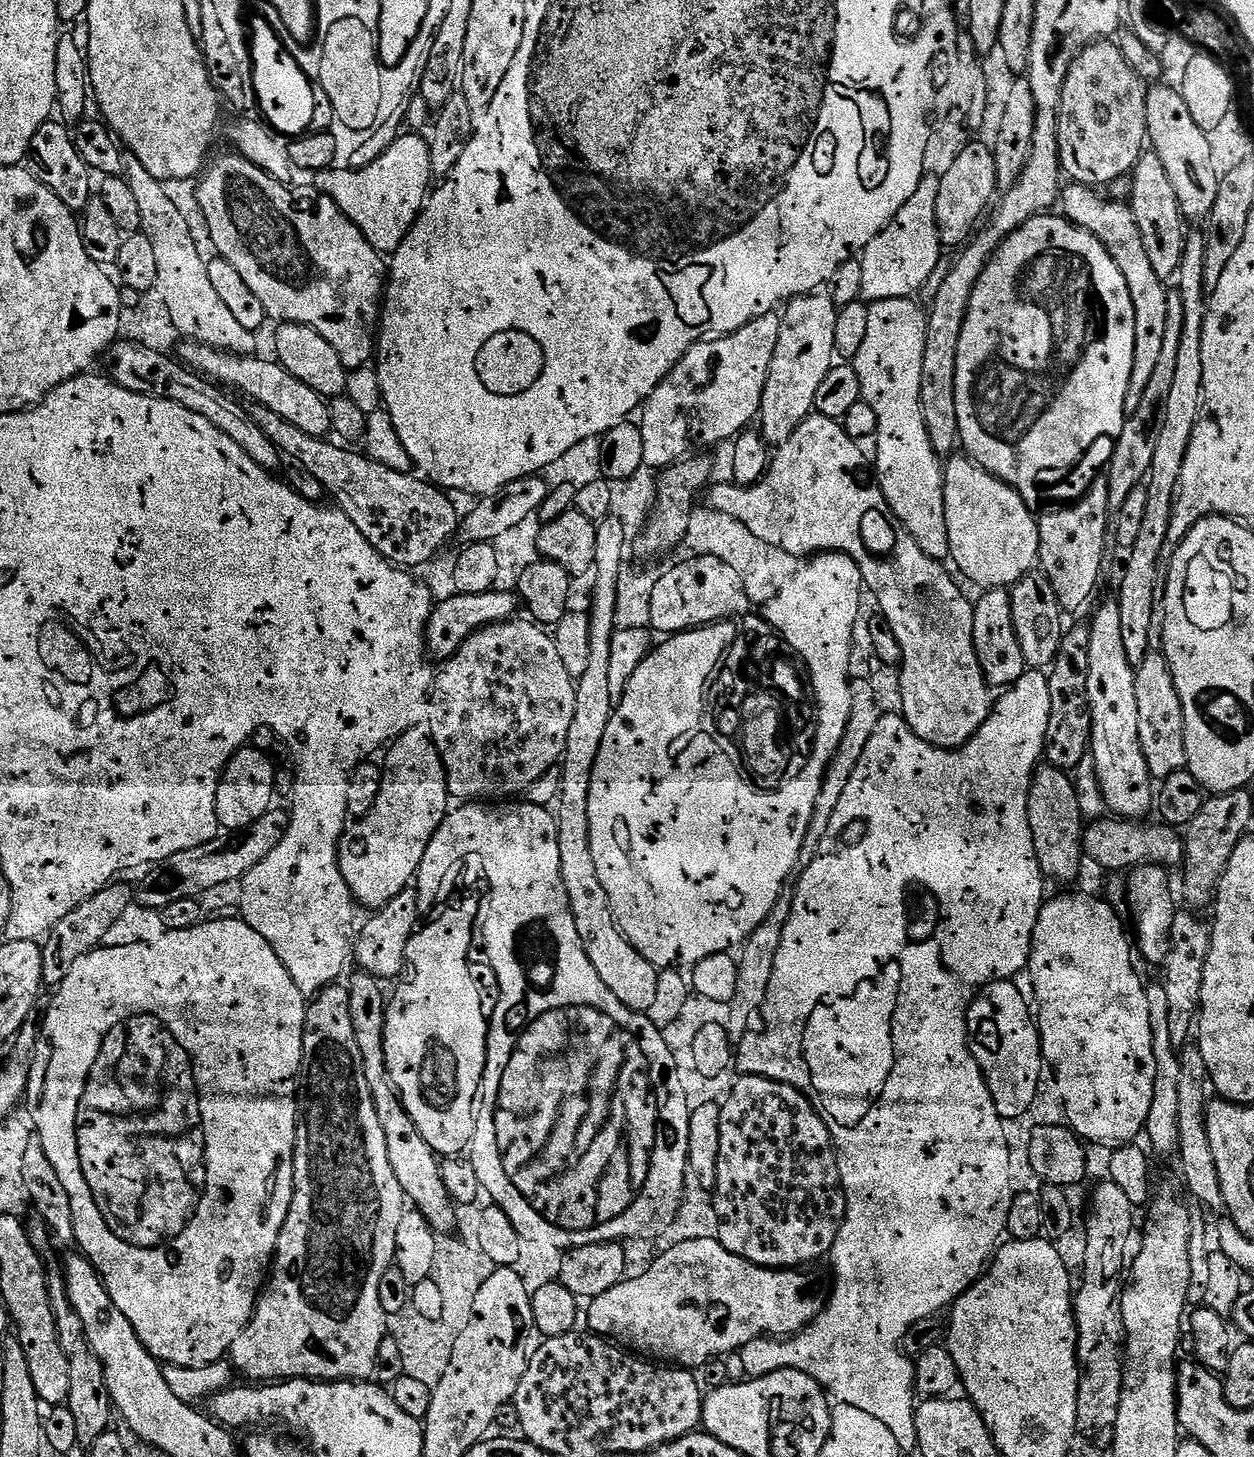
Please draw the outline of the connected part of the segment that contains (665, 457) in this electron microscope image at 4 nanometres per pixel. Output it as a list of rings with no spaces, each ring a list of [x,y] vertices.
[[[775,311],[762,314],[728,336],[701,340],[674,365],[670,375],[644,401],[638,416],[644,463],[649,469],[663,470],[697,450],[708,450],[704,448],[711,444],[731,441],[759,417],[780,322]]]

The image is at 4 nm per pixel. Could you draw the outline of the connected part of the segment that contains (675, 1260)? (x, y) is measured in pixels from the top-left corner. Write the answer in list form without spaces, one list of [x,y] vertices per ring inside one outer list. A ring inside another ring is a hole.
[[[716,1238],[701,1240],[681,1239],[681,1244],[668,1248],[641,1276],[625,1278],[606,1294],[591,1297],[586,1308],[586,1320],[593,1333],[607,1338],[636,1354],[651,1355],[660,1362],[675,1362],[679,1367],[697,1370],[707,1360],[724,1356],[727,1352],[739,1353],[740,1349],[754,1342],[759,1336],[787,1338],[796,1335],[812,1324],[824,1311],[826,1288],[815,1280],[808,1270],[790,1268],[761,1268],[738,1254],[726,1250]]]

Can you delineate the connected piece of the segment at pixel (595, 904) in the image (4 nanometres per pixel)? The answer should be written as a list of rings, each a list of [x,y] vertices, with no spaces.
[[[615,514],[609,515],[597,523],[595,536],[595,562],[592,578],[592,612],[590,611],[590,662],[586,662],[586,674],[578,677],[576,697],[574,698],[574,722],[570,722],[570,734],[566,742],[566,750],[562,757],[564,781],[560,784],[560,812],[558,823],[560,826],[560,877],[568,895],[570,910],[574,914],[574,926],[578,926],[578,938],[582,938],[582,946],[586,950],[586,958],[594,962],[594,970],[598,970],[598,978],[606,982],[606,986],[630,1010],[647,1014],[658,990],[660,972],[634,946],[630,946],[627,938],[620,933],[614,914],[610,910],[610,902],[606,898],[606,890],[602,890],[602,882],[598,882],[598,870],[594,870],[594,854],[590,854],[590,822],[588,821],[588,799],[590,798],[590,782],[592,771],[598,758],[598,750],[602,746],[602,738],[606,738],[606,726],[610,726],[614,711],[614,693],[610,690],[610,646],[612,633],[616,631],[617,588],[624,573],[624,556],[630,541],[625,535],[622,521]]]

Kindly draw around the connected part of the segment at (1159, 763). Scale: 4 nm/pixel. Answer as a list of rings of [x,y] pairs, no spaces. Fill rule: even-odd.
[[[1149,650],[1144,661],[1136,668],[1136,697],[1136,733],[1140,735],[1140,745],[1148,763],[1148,770],[1156,778],[1170,777],[1186,765],[1186,742],[1182,702],[1163,651]]]

